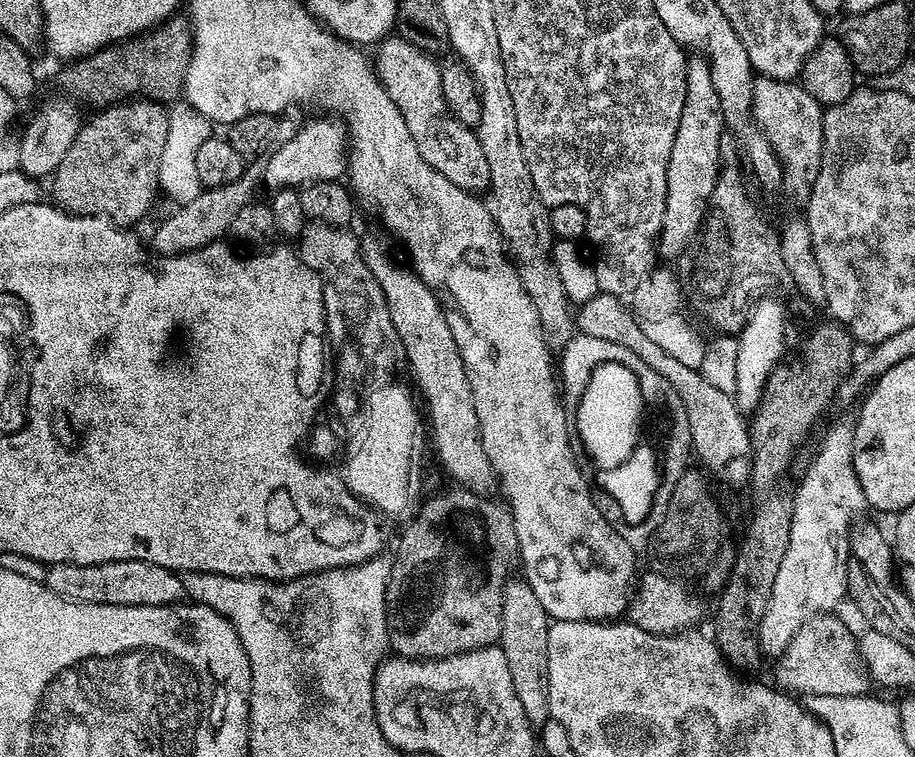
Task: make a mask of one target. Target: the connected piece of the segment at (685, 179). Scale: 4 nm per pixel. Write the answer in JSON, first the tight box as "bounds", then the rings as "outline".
{"bounds":[658,54,726,257],"outline":[[[699,54],[687,57],[686,90],[682,118],[674,134],[674,142],[668,151],[666,166],[666,194],[664,212],[658,217],[660,234],[659,255],[679,257],[692,241],[697,239],[707,214],[710,194],[720,177],[720,149],[726,125],[722,102],[718,102],[718,90],[714,90],[714,78],[710,78],[708,61]]]}

